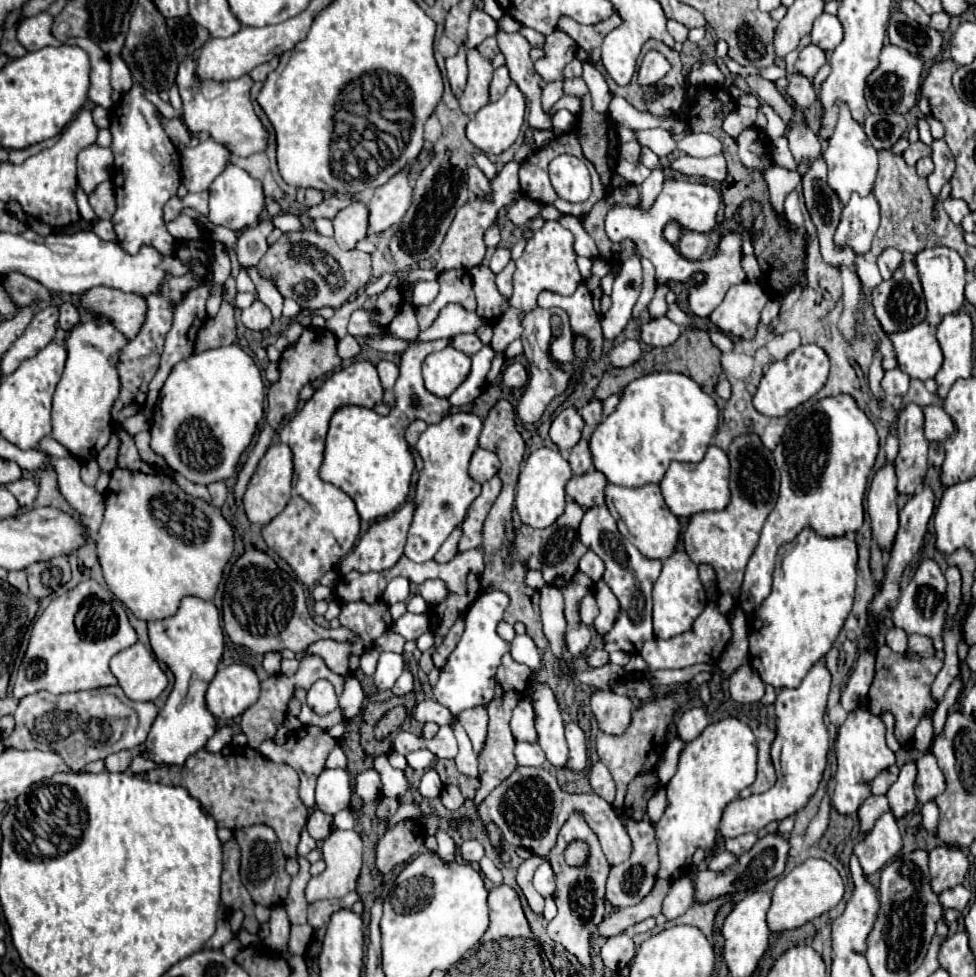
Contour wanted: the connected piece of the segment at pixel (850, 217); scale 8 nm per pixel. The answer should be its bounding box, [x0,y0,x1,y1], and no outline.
[835,195,879,255]

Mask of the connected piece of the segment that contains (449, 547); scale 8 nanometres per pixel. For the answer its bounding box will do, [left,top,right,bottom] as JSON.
[435,527,461,563]

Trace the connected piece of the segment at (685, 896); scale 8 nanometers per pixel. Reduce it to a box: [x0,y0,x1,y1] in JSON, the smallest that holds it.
[663,877,693,919]

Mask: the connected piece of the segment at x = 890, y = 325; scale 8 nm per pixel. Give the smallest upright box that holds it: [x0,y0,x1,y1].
[871,253,927,333]

